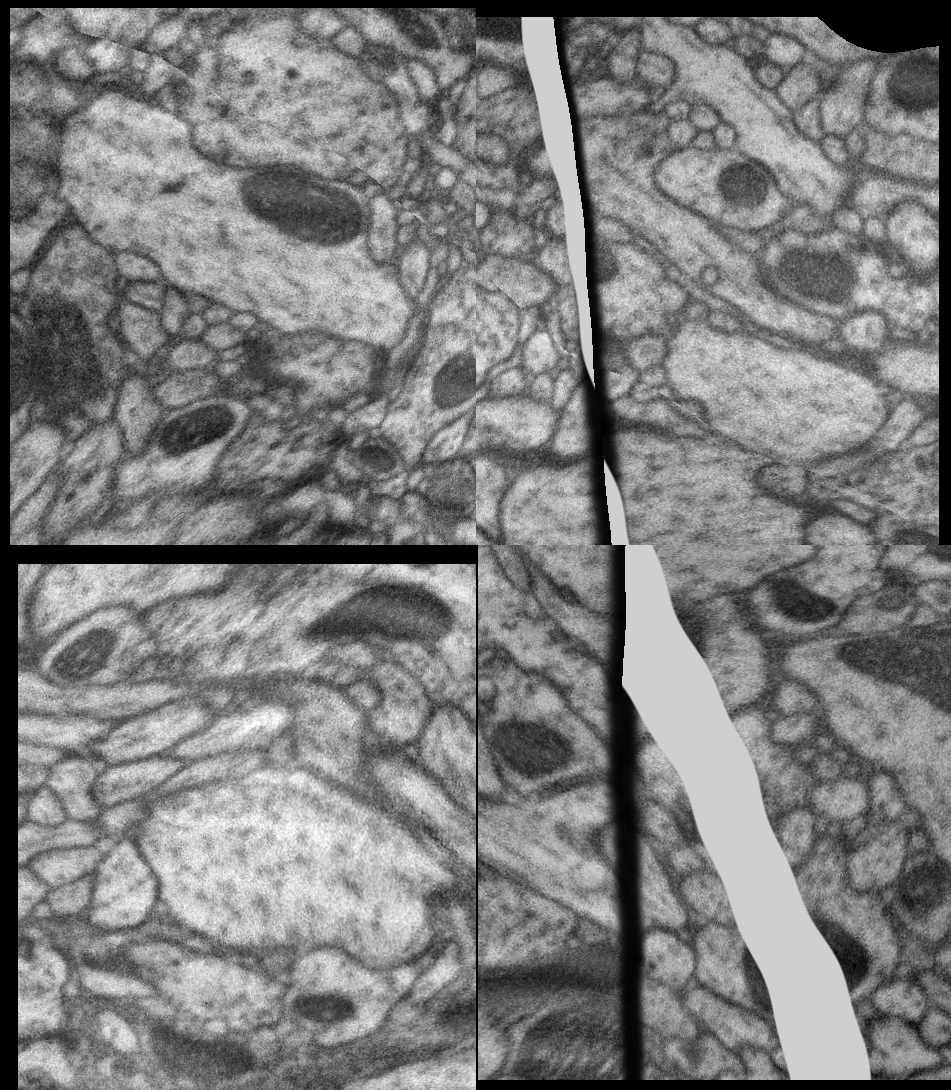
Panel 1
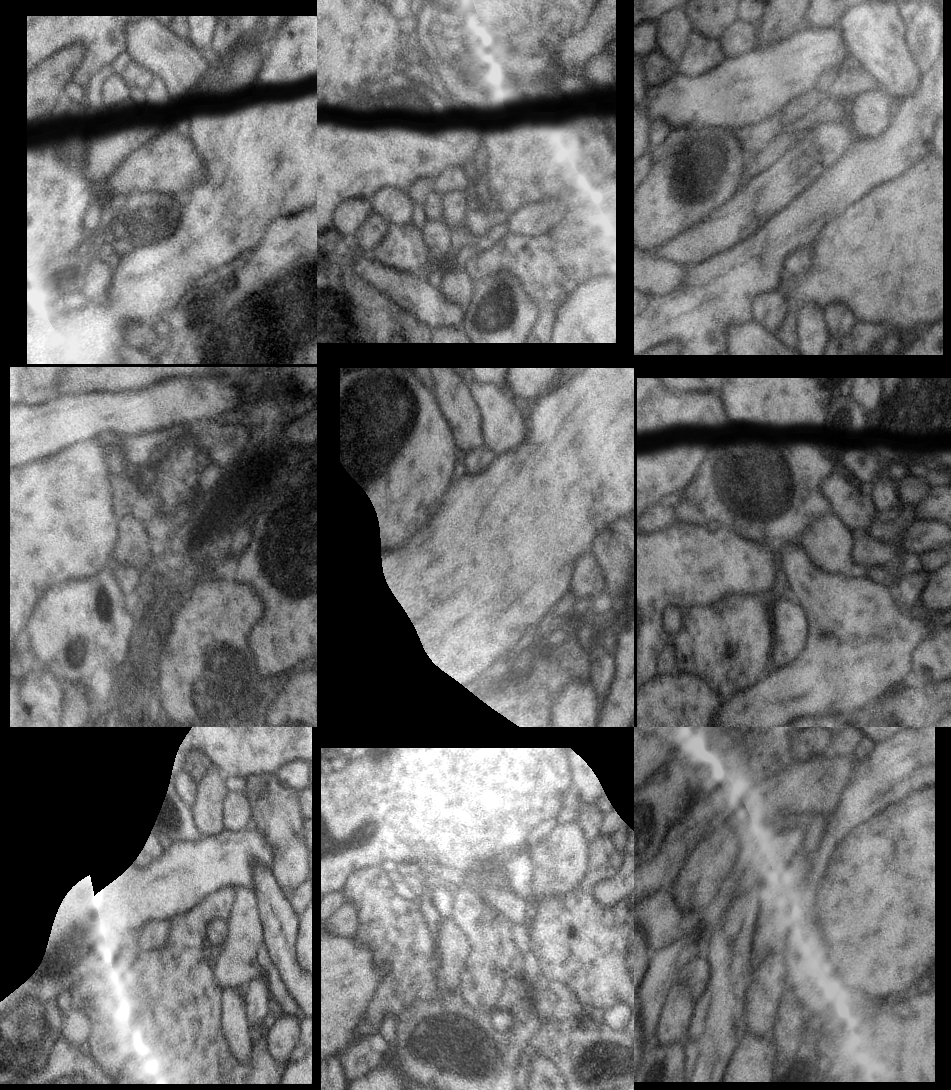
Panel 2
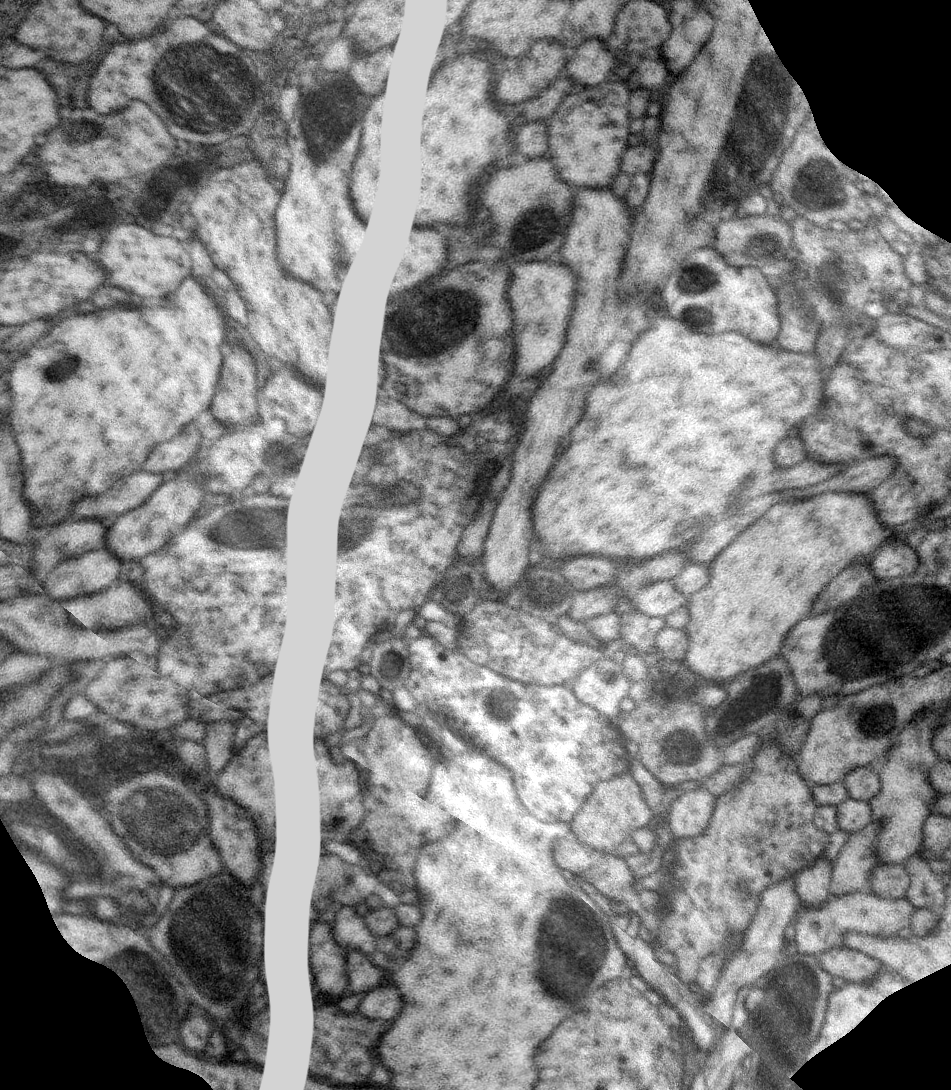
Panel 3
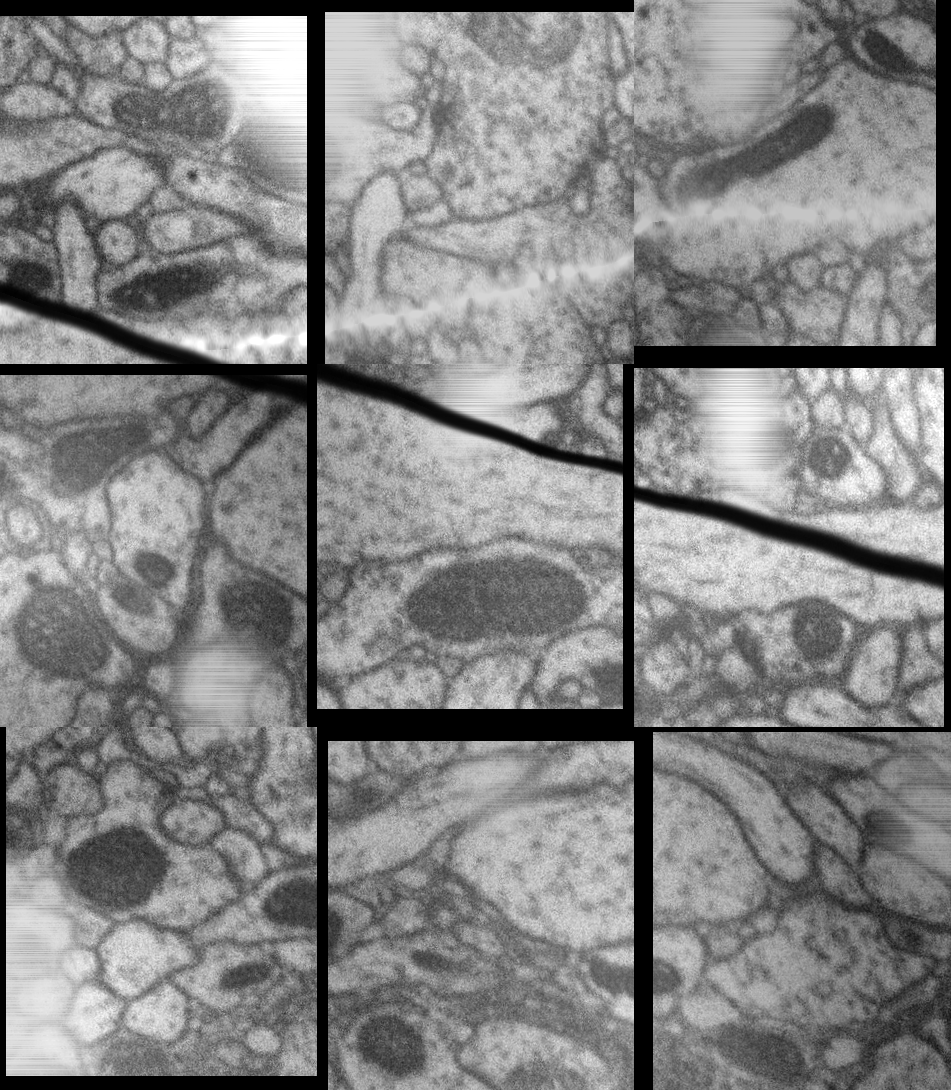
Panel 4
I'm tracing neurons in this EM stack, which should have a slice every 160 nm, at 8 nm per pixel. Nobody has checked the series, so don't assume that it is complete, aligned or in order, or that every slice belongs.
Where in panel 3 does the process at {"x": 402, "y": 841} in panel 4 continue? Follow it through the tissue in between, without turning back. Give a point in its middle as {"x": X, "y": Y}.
{"x": 447, "y": 143}

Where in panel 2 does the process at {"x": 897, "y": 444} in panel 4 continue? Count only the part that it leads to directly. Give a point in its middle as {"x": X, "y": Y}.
{"x": 503, "y": 428}

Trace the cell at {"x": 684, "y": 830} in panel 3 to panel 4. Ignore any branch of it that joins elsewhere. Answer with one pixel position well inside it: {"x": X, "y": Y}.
{"x": 419, "y": 193}

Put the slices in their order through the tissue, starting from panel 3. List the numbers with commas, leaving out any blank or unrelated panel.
3, 1, 2, 4

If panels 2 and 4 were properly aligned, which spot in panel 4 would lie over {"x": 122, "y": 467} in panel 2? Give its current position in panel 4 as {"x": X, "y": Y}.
{"x": 476, "y": 885}

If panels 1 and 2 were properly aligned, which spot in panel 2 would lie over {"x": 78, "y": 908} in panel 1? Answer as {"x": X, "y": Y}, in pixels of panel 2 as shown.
{"x": 793, "y": 1051}

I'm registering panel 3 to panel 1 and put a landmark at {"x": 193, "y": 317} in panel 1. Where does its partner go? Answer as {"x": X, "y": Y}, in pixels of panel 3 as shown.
{"x": 377, "y": 939}

